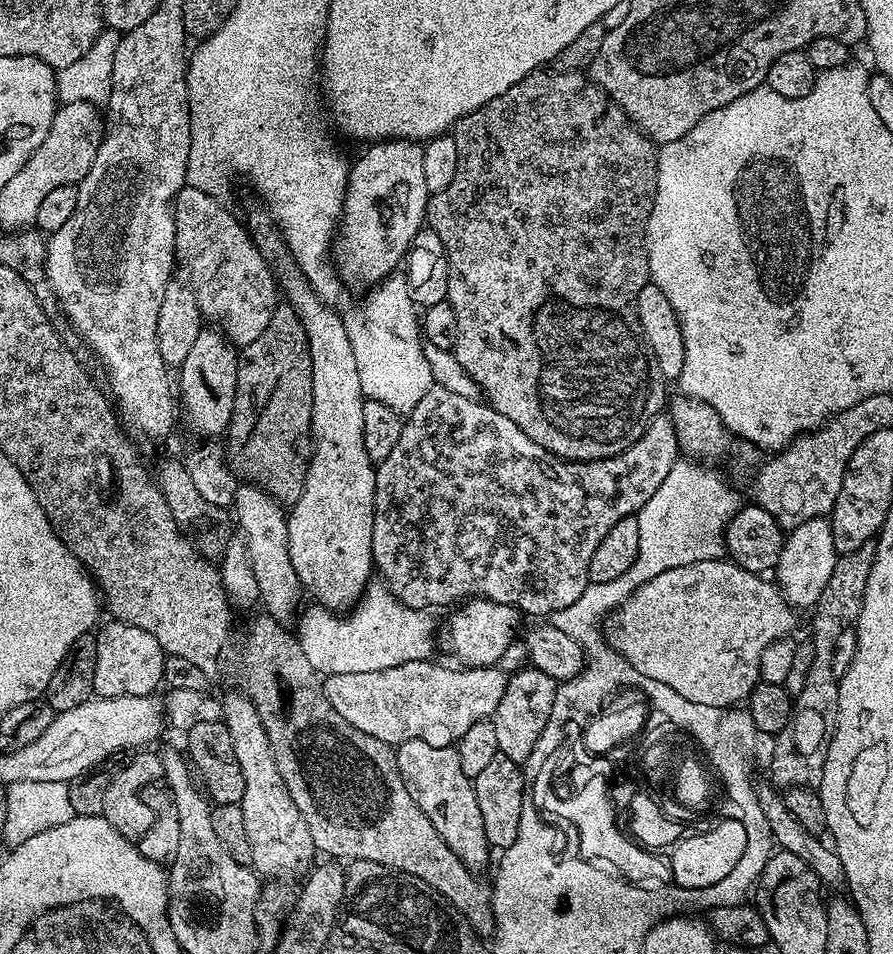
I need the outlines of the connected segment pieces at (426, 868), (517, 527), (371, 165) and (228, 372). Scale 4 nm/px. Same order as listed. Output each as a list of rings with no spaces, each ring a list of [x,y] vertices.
[[[260,614],[256,624],[249,626],[248,637],[244,640],[244,684],[248,688],[244,688],[246,689],[246,695],[258,710],[258,716],[262,718],[262,726],[266,726],[266,738],[270,738],[270,750],[274,750],[274,762],[278,762],[278,774],[282,774],[282,782],[286,782],[286,790],[290,790],[290,798],[294,798],[294,806],[298,806],[298,814],[302,814],[302,818],[310,830],[310,838],[314,842],[317,853],[323,854],[325,852],[328,855],[325,857],[328,858],[345,856],[345,861],[348,862],[369,860],[391,871],[402,872],[405,876],[425,880],[431,888],[441,892],[444,899],[452,907],[457,908],[463,914],[464,919],[476,929],[477,933],[491,933],[494,928],[491,887],[487,883],[484,885],[480,881],[481,877],[477,873],[471,872],[460,861],[458,854],[454,854],[454,850],[450,850],[450,846],[446,846],[446,842],[442,842],[442,834],[438,834],[438,830],[434,830],[434,822],[430,822],[430,818],[426,818],[426,814],[422,814],[418,802],[414,802],[414,798],[410,798],[410,790],[406,790],[406,782],[402,782],[402,774],[398,770],[393,745],[382,742],[378,738],[370,738],[370,734],[362,734],[362,730],[350,726],[350,722],[346,722],[346,718],[342,718],[342,714],[338,714],[338,710],[334,710],[334,706],[330,706],[330,702],[324,693],[321,673],[316,672],[314,666],[310,666],[310,658],[306,658],[306,654],[302,654],[299,639],[293,633],[291,636],[284,628],[287,627],[281,621],[267,614]]]
[[[433,386],[426,394],[422,394],[422,402],[418,402],[413,406],[411,412],[407,413],[406,419],[400,425],[400,433],[398,434],[398,442],[394,442],[394,450],[390,450],[390,454],[386,454],[386,458],[376,464],[376,489],[374,490],[374,534],[372,535],[372,563],[375,571],[378,573],[379,579],[387,586],[388,591],[394,594],[394,598],[401,600],[406,606],[423,610],[431,609],[431,604],[452,604],[463,601],[465,598],[479,598],[481,600],[492,600],[495,604],[511,604],[513,608],[521,613],[529,612],[532,616],[540,616],[536,618],[551,617],[553,612],[562,610],[566,606],[570,606],[570,602],[578,602],[578,598],[587,590],[588,571],[590,570],[590,558],[594,558],[594,550],[598,550],[598,542],[602,542],[602,538],[606,538],[606,534],[610,534],[610,526],[614,526],[614,522],[618,522],[627,516],[636,516],[642,506],[646,506],[646,502],[654,495],[654,490],[658,490],[658,486],[662,486],[662,482],[666,482],[666,474],[672,472],[672,467],[676,465],[678,459],[678,445],[676,443],[676,435],[674,434],[671,419],[667,415],[661,414],[649,424],[648,429],[639,436],[635,442],[626,450],[622,450],[618,454],[614,454],[605,460],[563,460],[560,456],[555,456],[552,452],[548,452],[542,446],[538,446],[538,442],[534,442],[526,434],[522,434],[522,430],[518,430],[518,426],[514,426],[514,422],[510,422],[510,418],[506,418],[506,414],[498,414],[498,410],[494,410],[491,404],[481,402],[479,399],[463,397],[460,394],[451,393],[441,387]]]
[[[381,140],[365,148],[348,169],[344,209],[330,256],[342,280],[356,288],[371,289],[401,267],[412,239],[425,227],[430,193],[422,171],[424,150],[417,141]]]
[[[208,326],[198,334],[190,354],[186,354],[186,362],[178,365],[178,404],[182,416],[188,419],[189,426],[200,438],[220,438],[227,433],[236,397],[237,359],[237,349],[228,337],[215,327]]]

